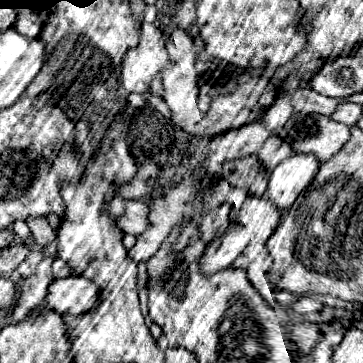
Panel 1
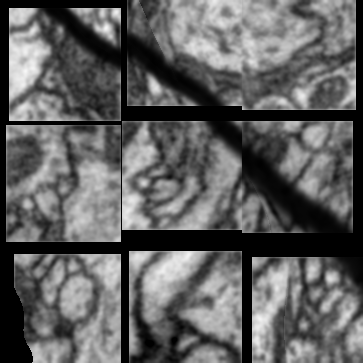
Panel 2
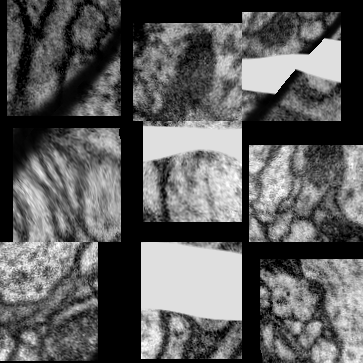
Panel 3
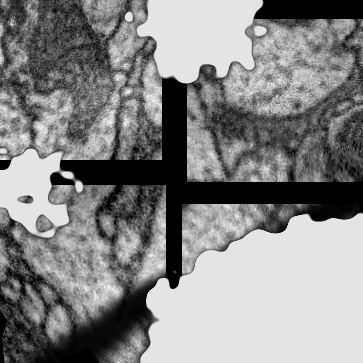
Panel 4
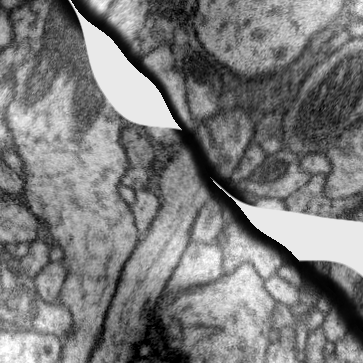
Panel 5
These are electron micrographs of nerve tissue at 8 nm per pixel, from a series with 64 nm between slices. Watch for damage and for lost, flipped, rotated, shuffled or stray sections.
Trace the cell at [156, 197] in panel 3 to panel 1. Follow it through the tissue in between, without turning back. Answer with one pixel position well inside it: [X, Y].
[40, 230]

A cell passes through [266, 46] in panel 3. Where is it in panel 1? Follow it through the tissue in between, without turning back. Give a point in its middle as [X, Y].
[312, 131]

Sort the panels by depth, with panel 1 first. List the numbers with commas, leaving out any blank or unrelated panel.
1, 2, 4, 5, 3

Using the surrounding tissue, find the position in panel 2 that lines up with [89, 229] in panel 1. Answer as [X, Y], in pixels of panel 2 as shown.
[103, 209]

